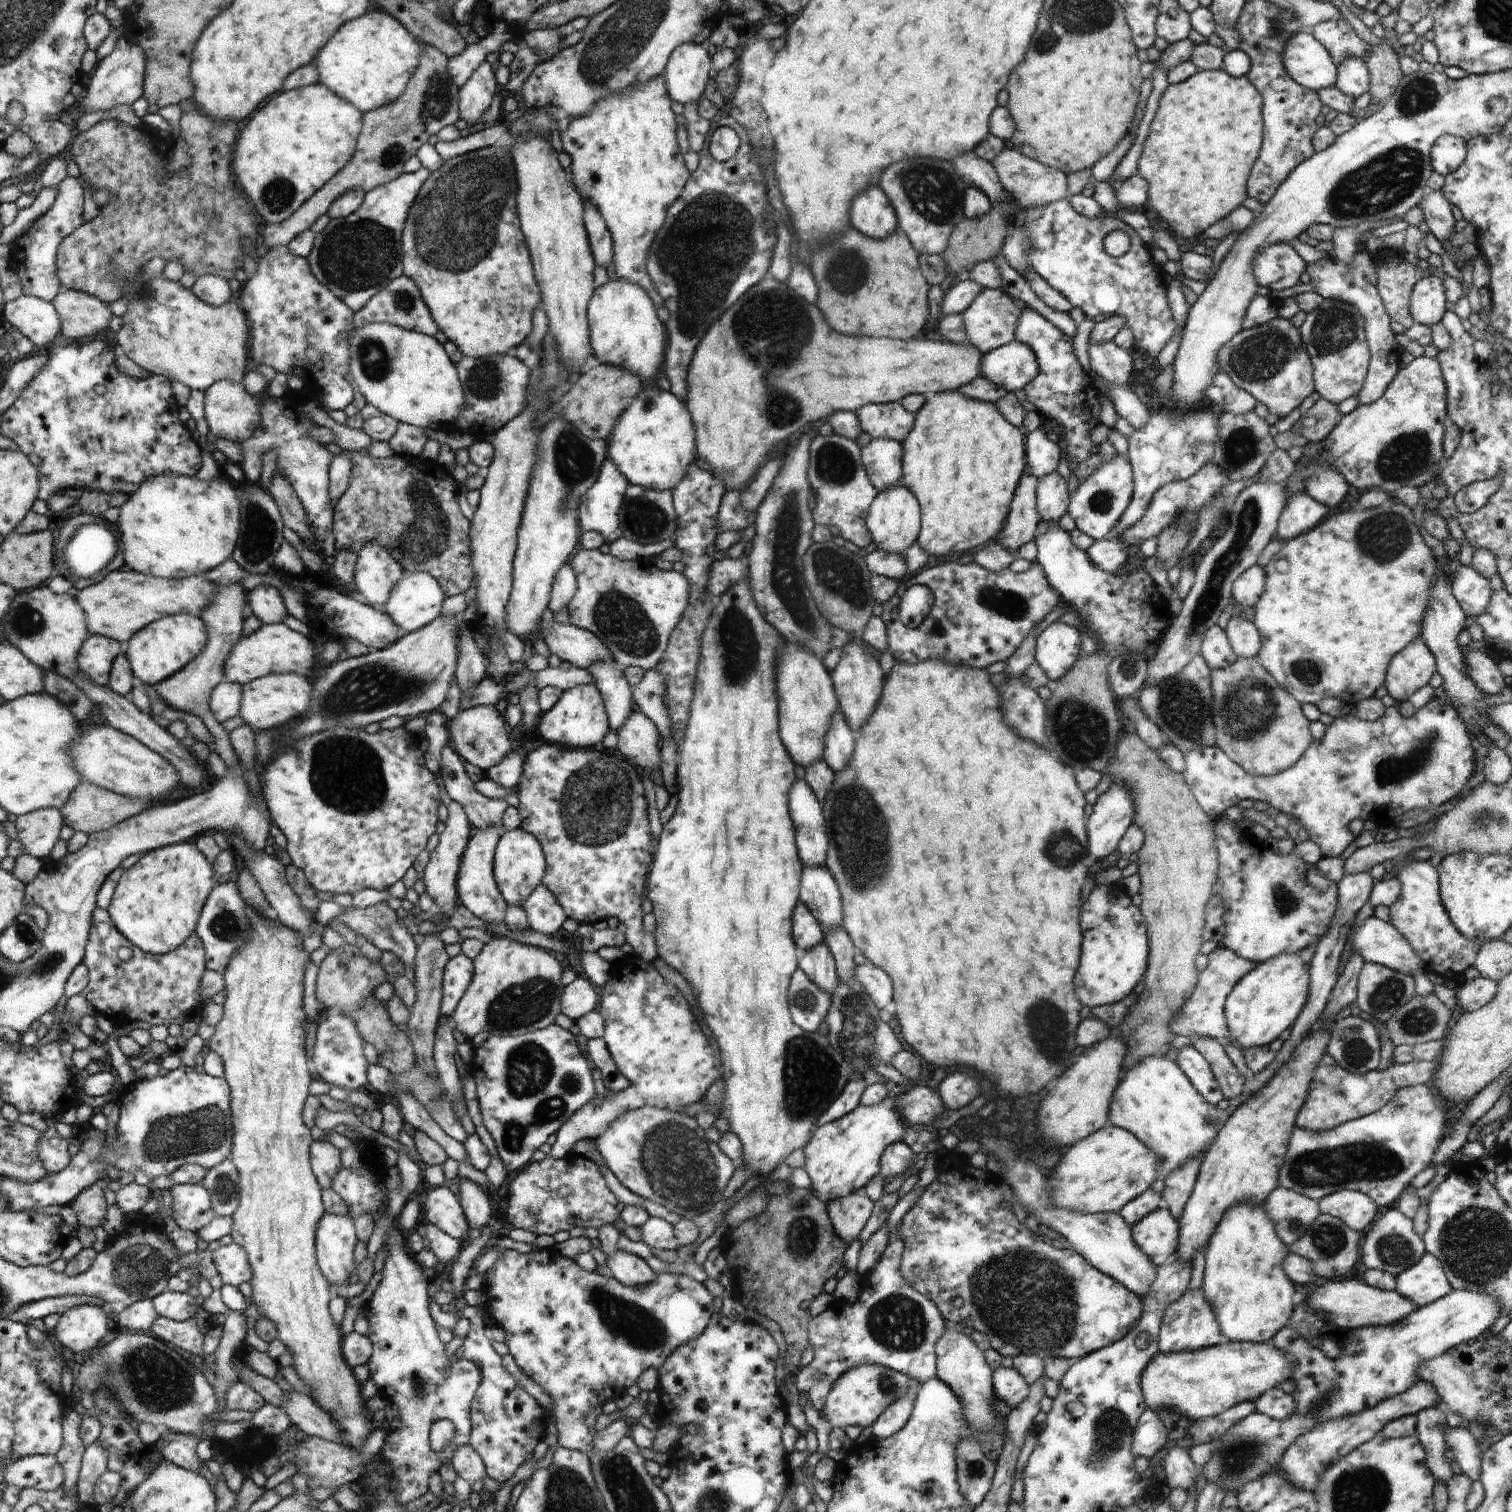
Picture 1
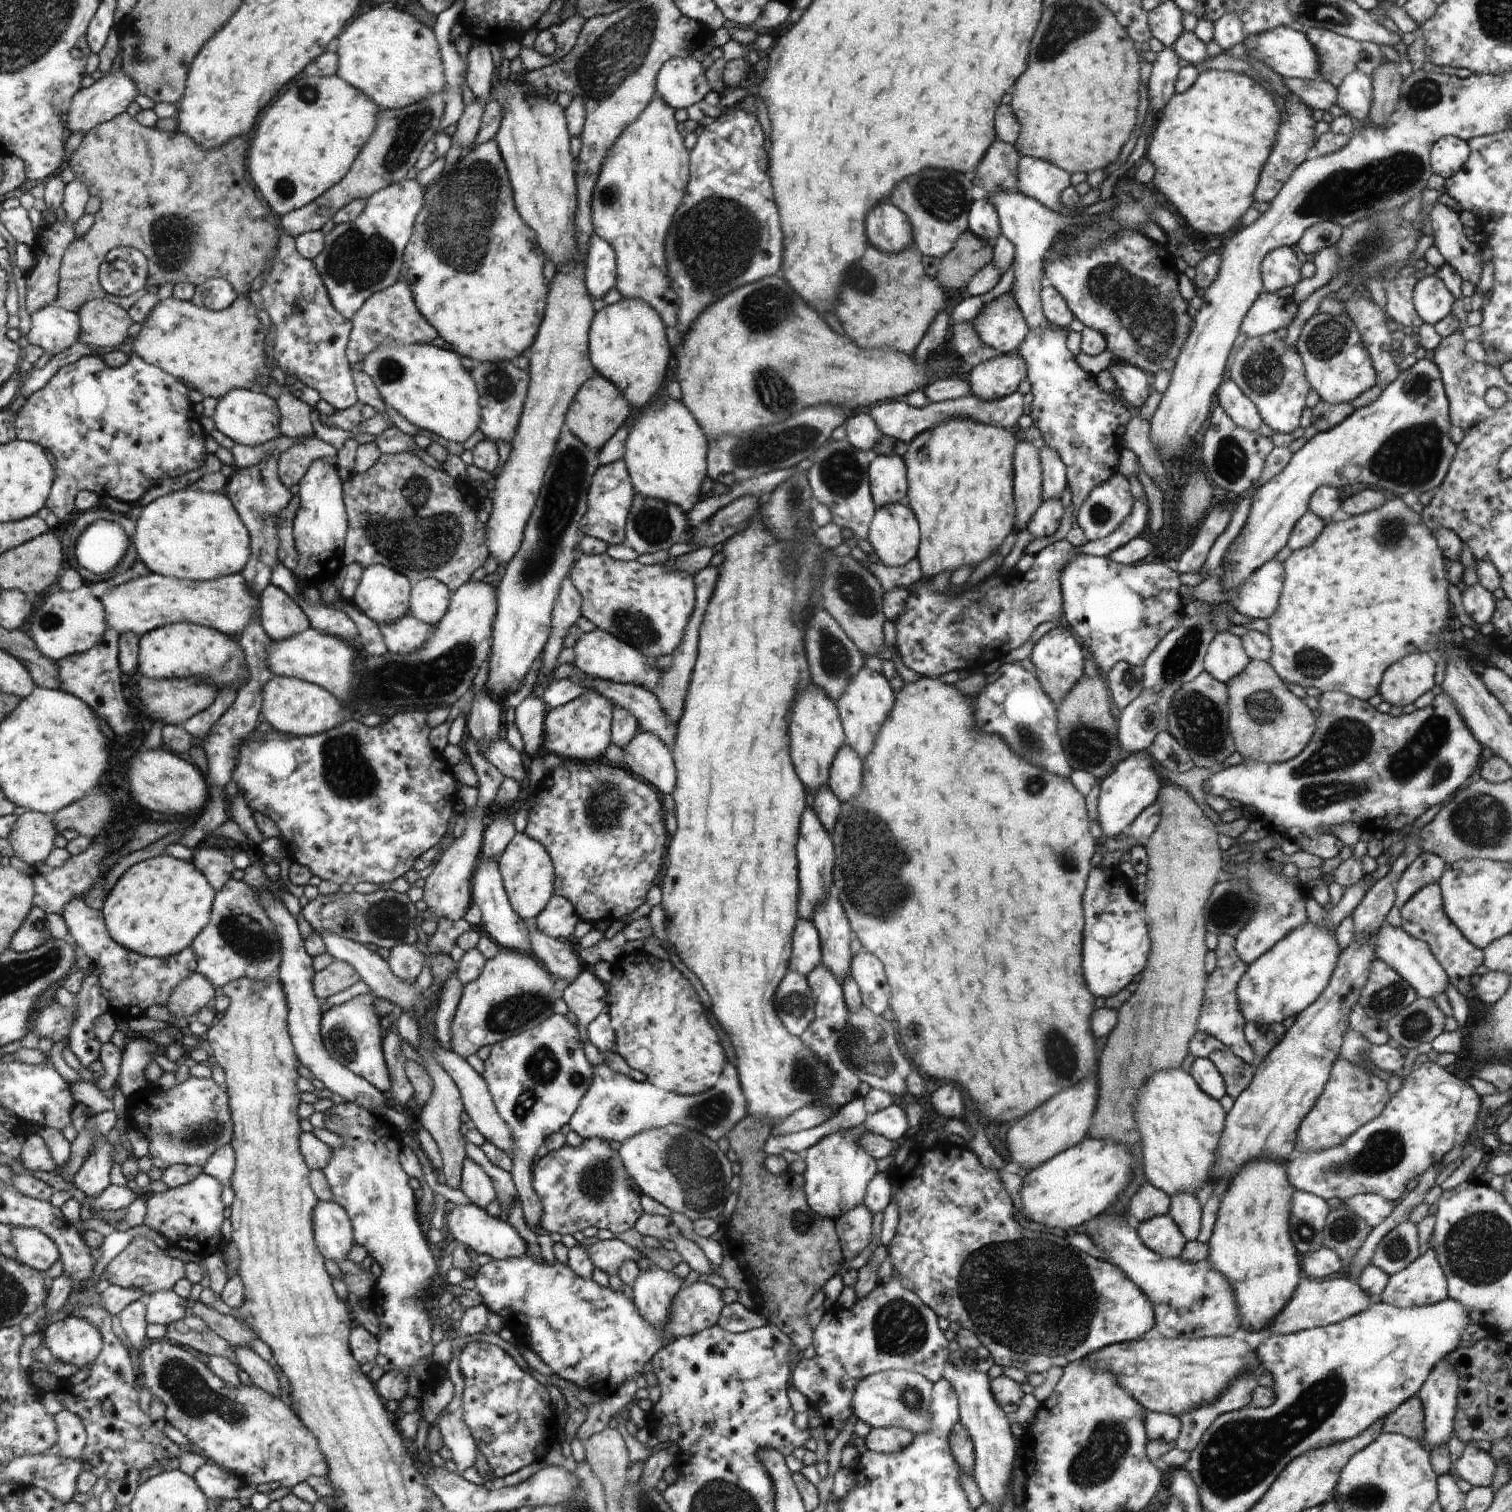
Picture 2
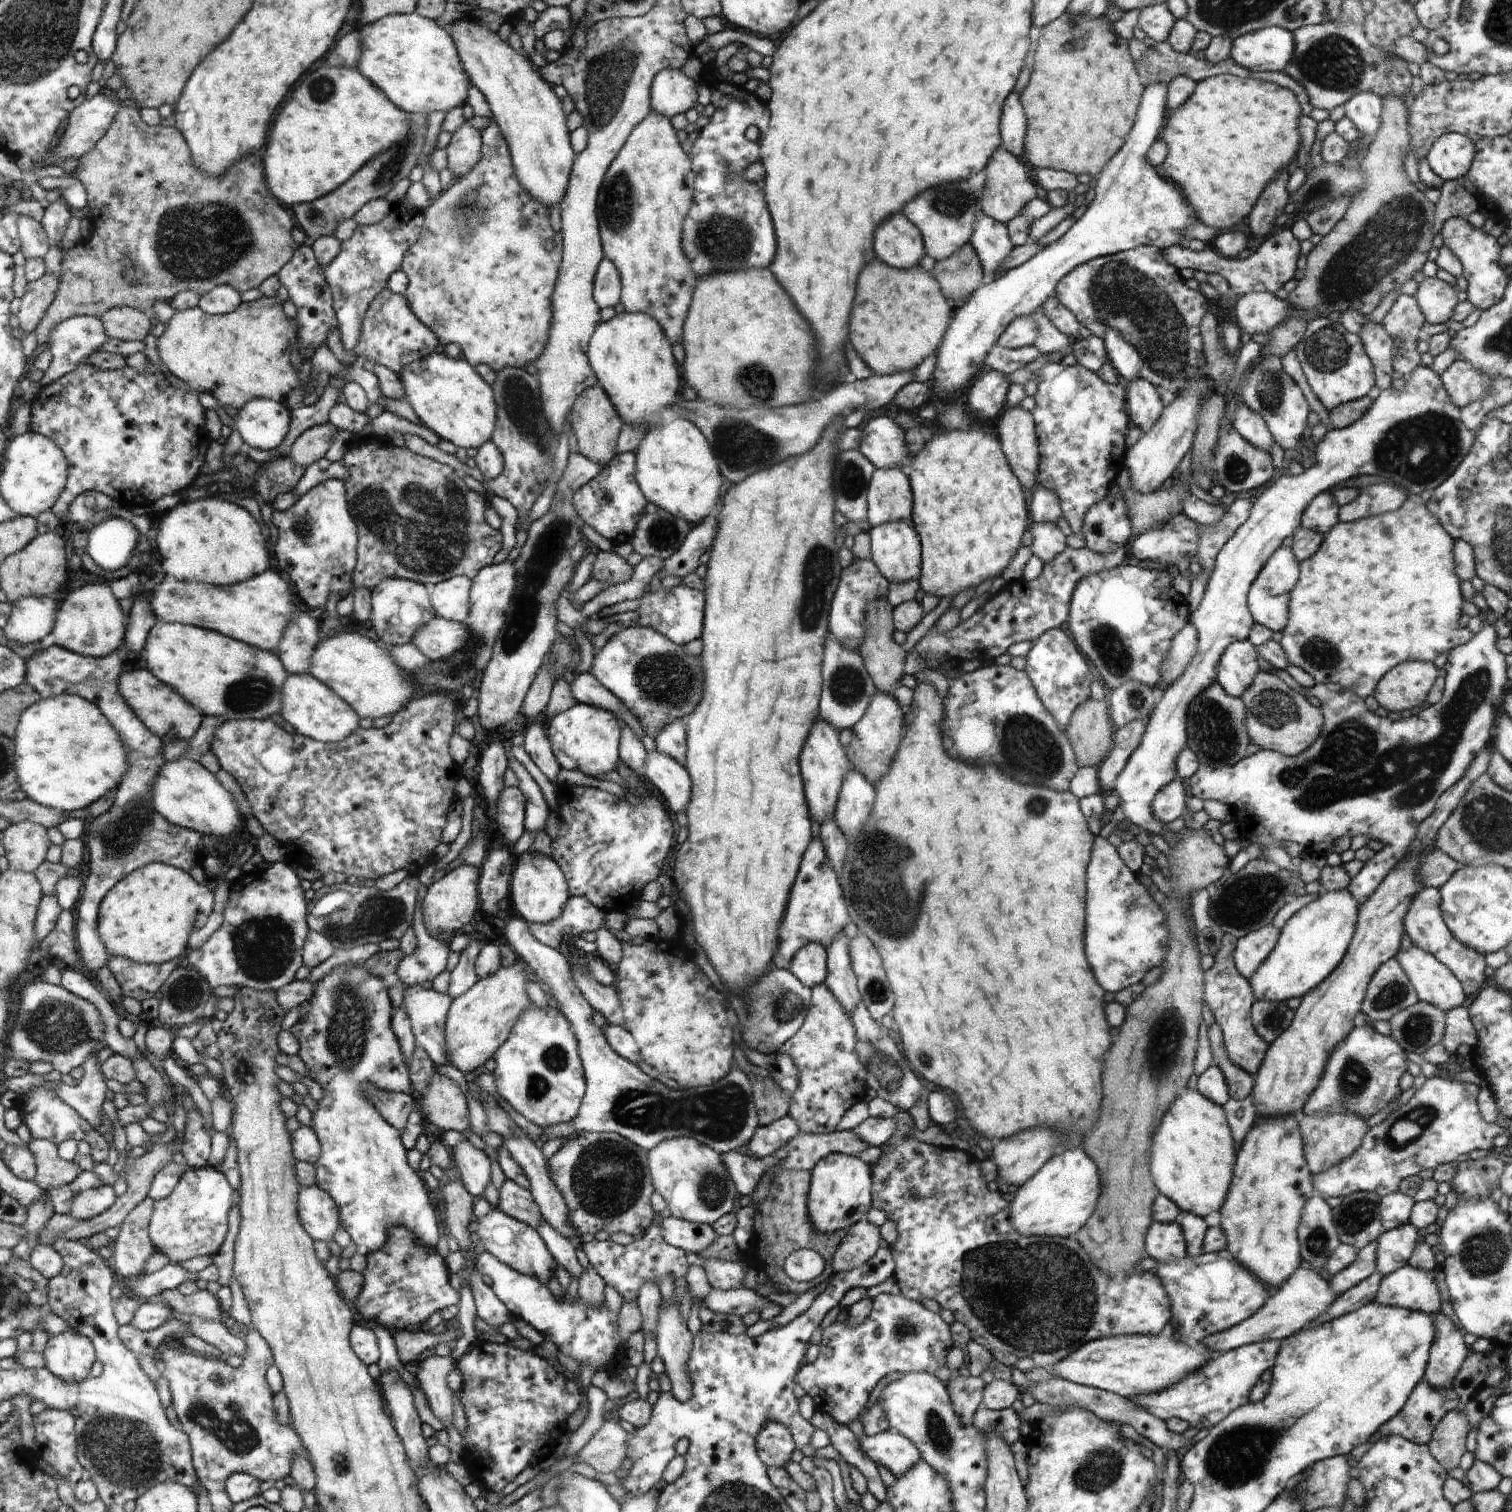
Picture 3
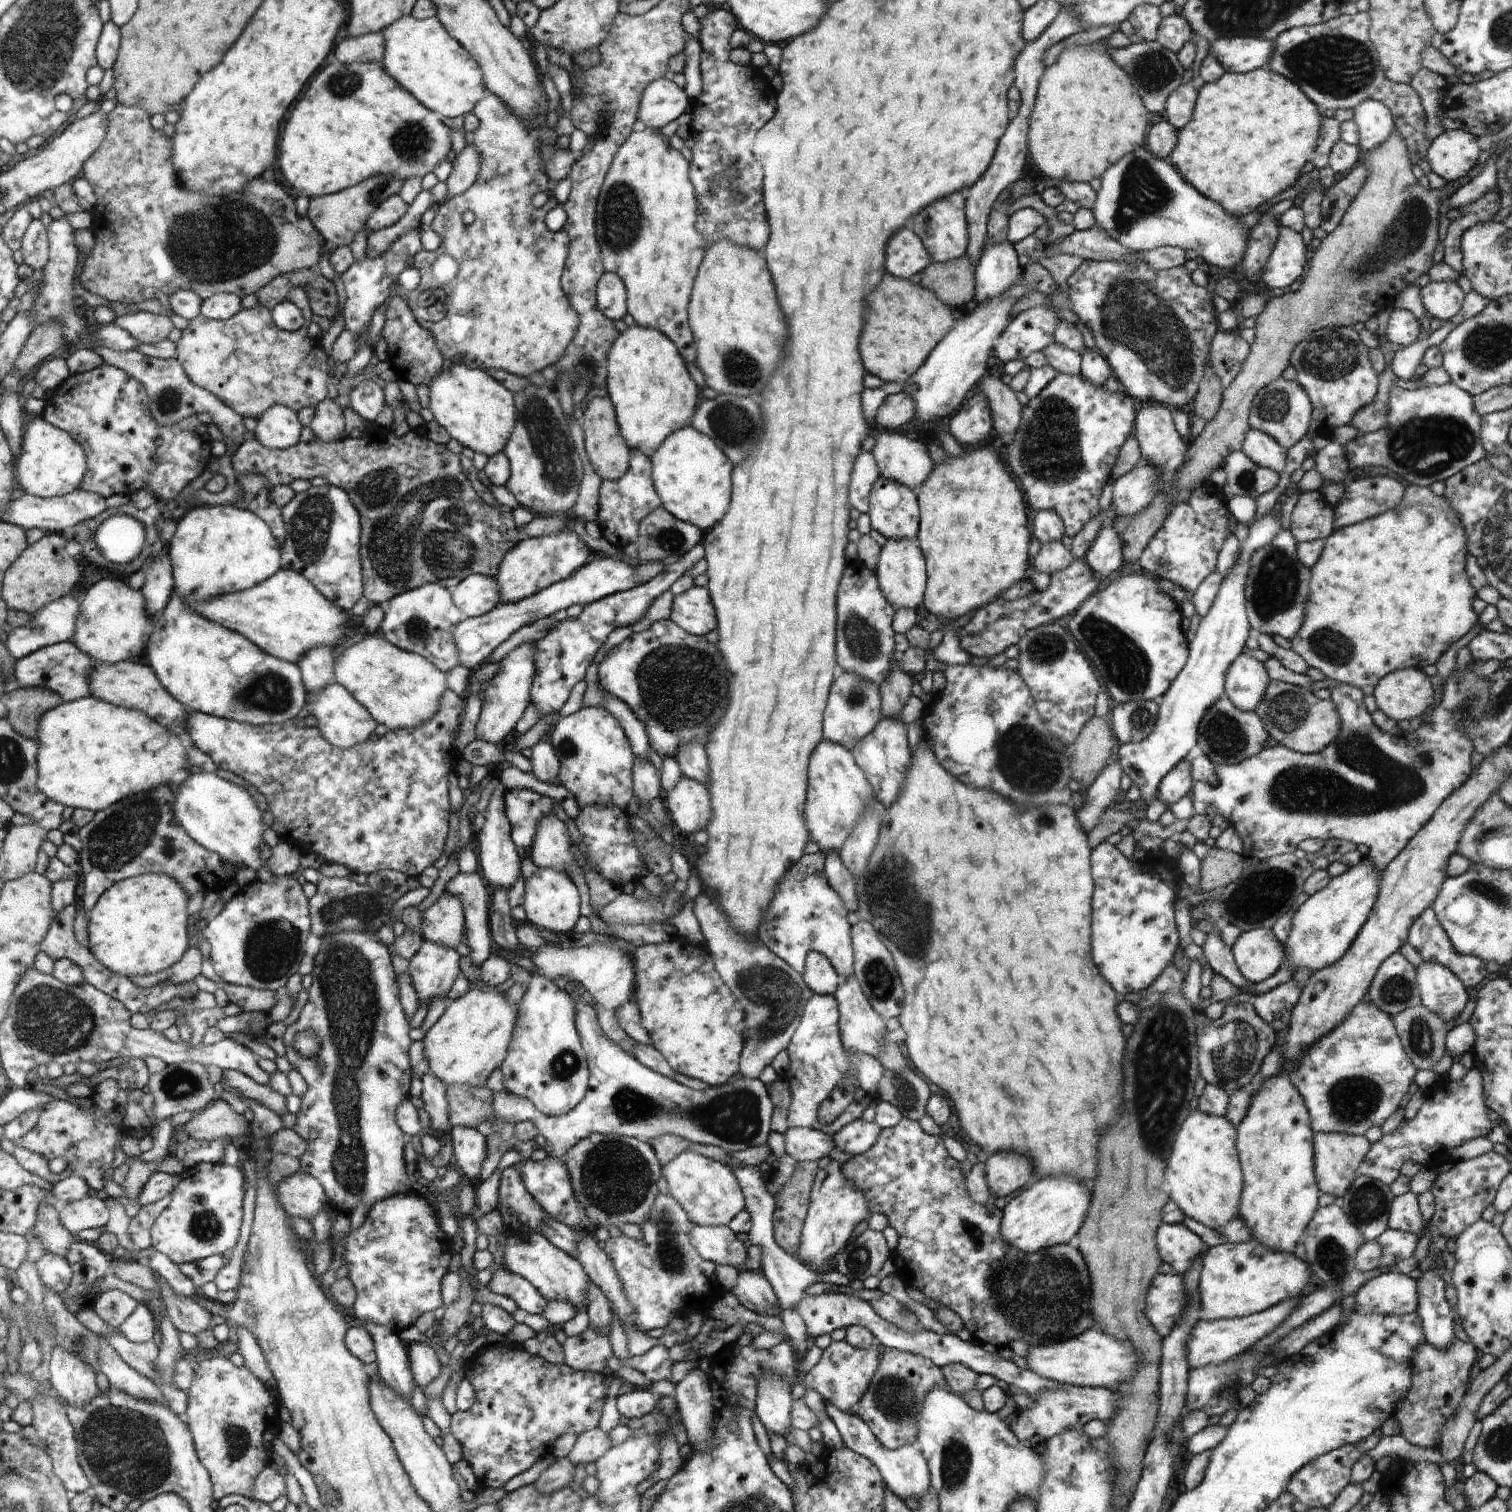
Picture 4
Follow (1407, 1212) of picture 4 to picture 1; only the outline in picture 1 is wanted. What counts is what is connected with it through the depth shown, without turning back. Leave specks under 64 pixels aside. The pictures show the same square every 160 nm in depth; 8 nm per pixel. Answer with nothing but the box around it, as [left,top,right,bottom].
[1317,1189,1379,1234]

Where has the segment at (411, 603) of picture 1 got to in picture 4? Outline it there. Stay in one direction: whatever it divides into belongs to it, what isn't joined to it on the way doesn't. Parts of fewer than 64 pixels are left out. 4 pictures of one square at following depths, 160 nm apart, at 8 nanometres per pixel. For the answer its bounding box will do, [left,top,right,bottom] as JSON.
[449,573,501,617]

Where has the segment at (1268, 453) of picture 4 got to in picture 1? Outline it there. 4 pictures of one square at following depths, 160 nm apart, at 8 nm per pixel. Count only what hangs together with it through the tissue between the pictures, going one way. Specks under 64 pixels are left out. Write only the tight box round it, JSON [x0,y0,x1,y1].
[1205,374,1257,415]

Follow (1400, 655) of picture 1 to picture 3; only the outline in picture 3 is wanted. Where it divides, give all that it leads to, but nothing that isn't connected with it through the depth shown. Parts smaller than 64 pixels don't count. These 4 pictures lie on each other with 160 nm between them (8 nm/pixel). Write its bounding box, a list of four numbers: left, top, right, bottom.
[1373,661,1438,712]

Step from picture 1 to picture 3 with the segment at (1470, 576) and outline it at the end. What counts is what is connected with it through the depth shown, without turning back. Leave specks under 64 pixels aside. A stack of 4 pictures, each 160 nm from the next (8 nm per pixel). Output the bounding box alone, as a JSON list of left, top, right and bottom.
[1186,621,1508,905]

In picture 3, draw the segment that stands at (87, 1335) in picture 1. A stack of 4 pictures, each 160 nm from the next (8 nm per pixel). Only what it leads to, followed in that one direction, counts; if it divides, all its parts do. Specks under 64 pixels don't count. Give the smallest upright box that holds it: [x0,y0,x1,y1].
[43,1332,98,1383]

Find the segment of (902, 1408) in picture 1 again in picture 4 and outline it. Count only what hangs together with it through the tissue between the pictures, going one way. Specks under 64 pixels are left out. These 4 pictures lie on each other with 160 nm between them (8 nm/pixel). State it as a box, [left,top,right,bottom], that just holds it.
[825,1403,932,1501]

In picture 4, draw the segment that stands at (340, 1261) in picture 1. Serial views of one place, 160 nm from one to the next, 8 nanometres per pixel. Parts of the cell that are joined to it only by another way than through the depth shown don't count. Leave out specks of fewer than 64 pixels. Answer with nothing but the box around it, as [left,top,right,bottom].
[277,1170,328,1222]

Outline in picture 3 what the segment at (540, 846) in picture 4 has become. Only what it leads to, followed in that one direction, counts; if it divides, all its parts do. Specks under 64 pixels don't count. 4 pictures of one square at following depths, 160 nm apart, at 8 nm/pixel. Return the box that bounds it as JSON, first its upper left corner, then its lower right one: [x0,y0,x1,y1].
[508,756,552,838]

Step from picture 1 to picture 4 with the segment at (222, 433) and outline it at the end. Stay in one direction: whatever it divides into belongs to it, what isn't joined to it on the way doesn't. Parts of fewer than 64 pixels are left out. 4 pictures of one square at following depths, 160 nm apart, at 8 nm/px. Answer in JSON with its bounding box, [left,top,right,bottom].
[253,407,303,449]

